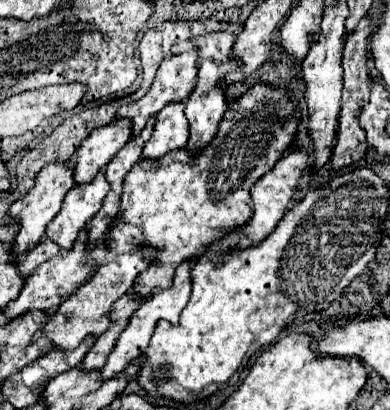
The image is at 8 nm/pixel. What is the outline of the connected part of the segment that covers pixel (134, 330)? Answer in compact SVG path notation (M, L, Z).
M190 262L180 264L180 268L176 270L172 288L168 288L168 290L164 290L164 292L154 292L152 298L150 298L148 302L144 302L144 304L134 312L134 316L130 318L130 324L128 324L126 330L120 334L120 338L118 338L118 342L116 342L116 348L112 350L108 362L106 362L104 368L102 368L102 378L108 380L108 378L116 376L116 374L122 372L134 358L138 358L138 356L146 350L146 346L148 346L148 342L150 342L150 336L152 336L154 326L156 326L158 320L164 318L164 320L170 320L172 324L178 324L178 316L180 316L180 312L184 310L184 306L188 304L188 300L190 300Z

